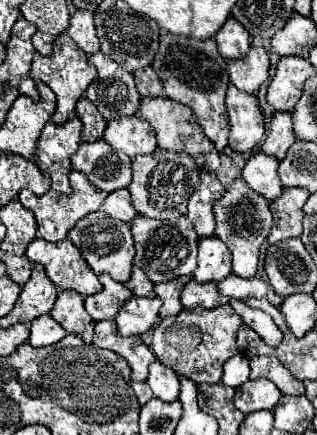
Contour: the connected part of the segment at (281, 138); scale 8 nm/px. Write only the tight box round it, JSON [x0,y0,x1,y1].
[260,111,296,161]

